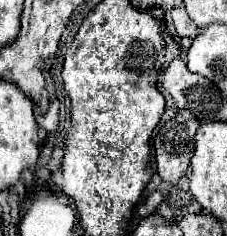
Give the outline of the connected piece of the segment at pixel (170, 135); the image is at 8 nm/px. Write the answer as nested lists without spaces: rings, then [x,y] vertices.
[[[180,110],[154,136],[156,170],[162,180],[176,182],[186,174],[194,152],[194,136],[198,124],[200,122],[188,114],[188,110]]]

